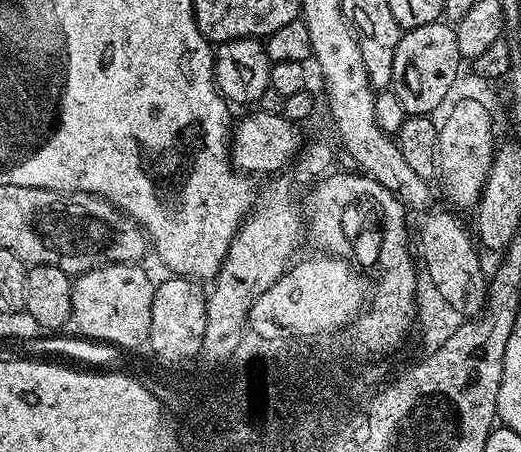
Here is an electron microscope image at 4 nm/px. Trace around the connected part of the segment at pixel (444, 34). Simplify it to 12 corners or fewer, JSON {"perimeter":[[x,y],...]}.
{"perimeter":[[442,20],[406,30],[392,89],[406,115],[432,115],[463,65]]}

